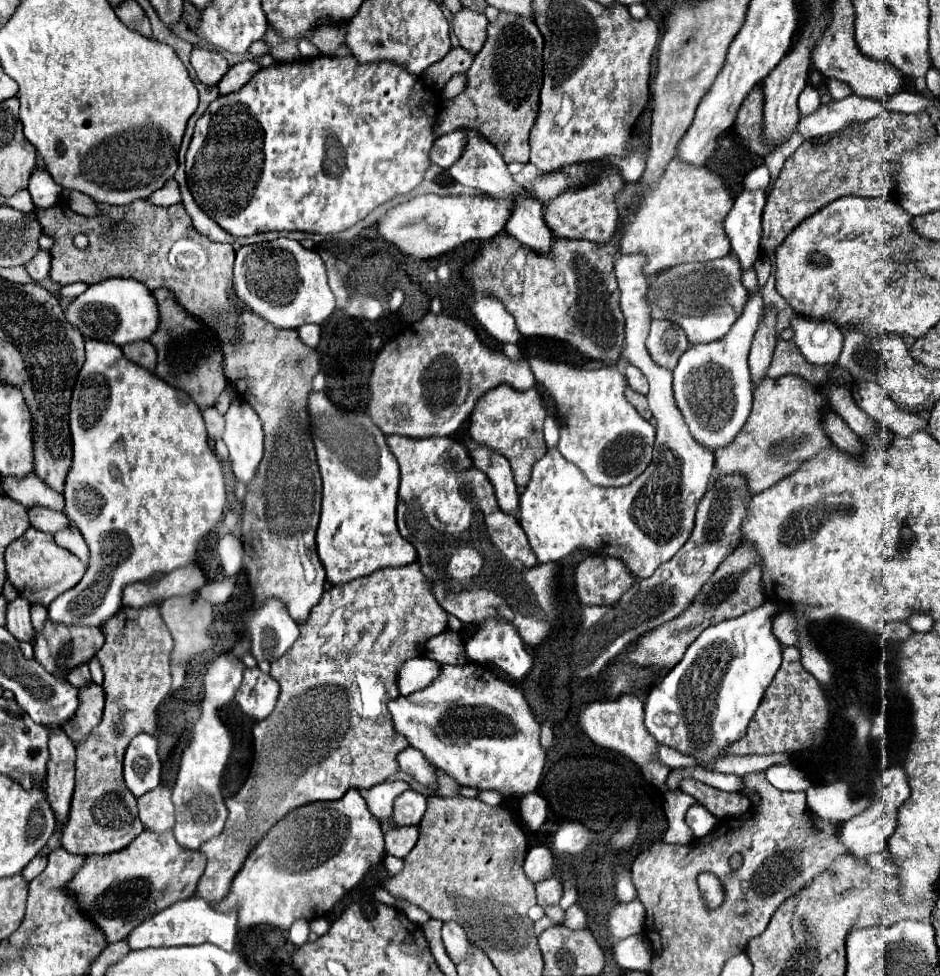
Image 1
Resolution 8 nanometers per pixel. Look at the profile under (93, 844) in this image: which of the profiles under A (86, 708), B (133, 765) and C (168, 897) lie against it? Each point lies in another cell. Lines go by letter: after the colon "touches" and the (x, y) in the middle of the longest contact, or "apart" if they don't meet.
A: touches (101, 717)
B: touches (123, 761)
C: touches (118, 850)

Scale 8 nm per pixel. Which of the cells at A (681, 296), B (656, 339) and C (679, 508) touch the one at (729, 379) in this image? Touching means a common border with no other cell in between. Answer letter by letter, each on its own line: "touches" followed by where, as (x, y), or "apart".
A: touches (729, 327)
B: touches (680, 356)
C: touches (684, 418)

